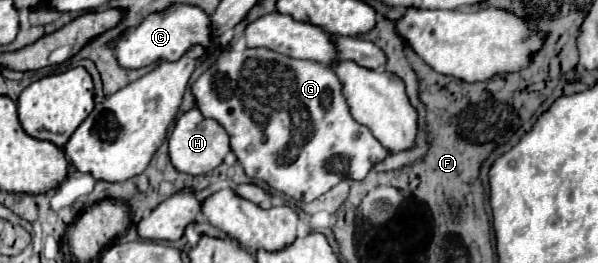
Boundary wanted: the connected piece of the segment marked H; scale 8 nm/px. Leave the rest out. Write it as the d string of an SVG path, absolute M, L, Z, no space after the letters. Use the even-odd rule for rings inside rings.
M196 106L176 118L174 128L168 136L168 156L178 172L206 174L216 166L220 166L228 152L230 152L228 134L222 130L222 126L218 126L218 122L204 118Z

